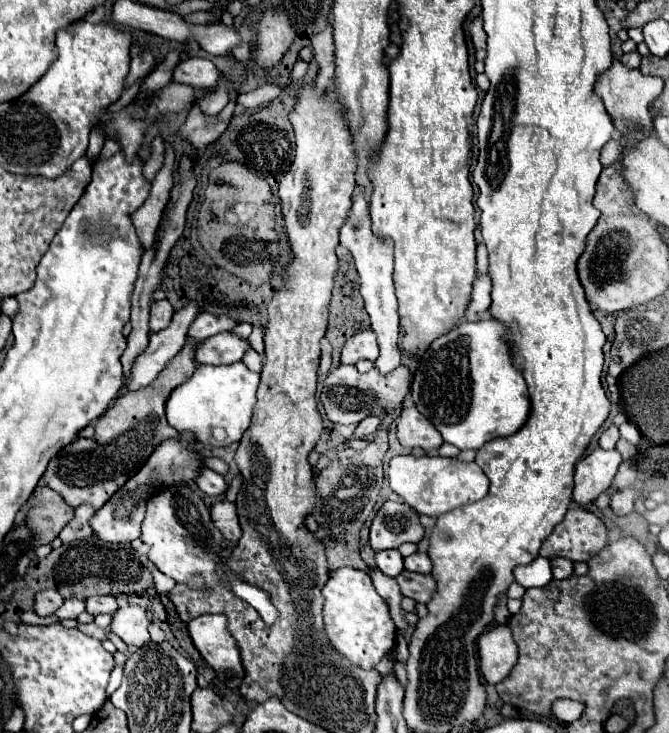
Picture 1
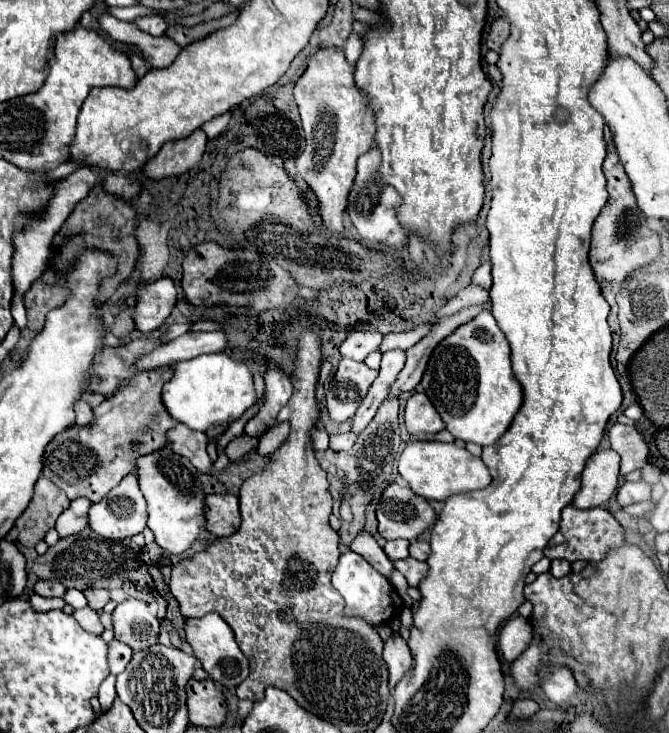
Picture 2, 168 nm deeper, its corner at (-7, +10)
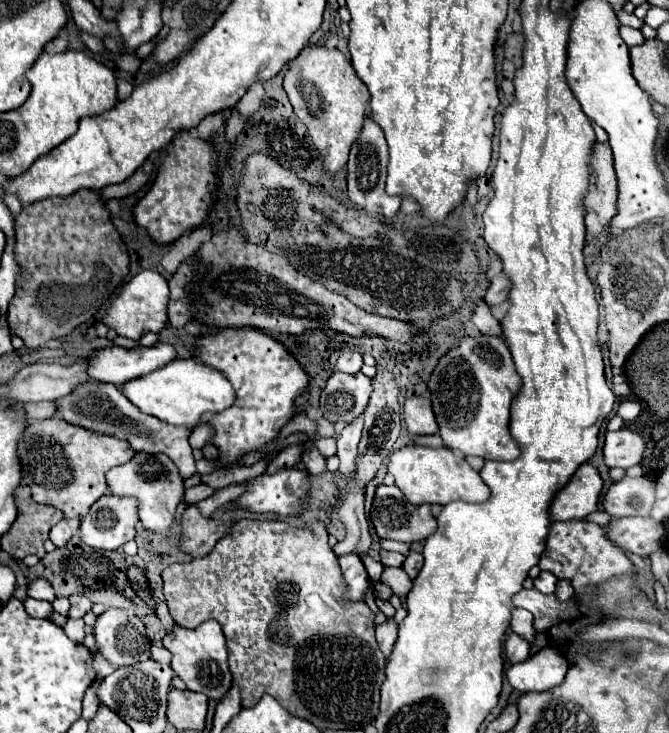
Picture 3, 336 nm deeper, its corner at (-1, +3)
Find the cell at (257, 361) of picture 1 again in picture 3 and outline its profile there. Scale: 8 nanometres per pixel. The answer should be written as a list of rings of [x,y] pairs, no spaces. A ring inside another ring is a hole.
[[[208,424],[197,426],[192,430],[189,442],[193,449],[200,449],[203,446],[210,444],[210,440],[214,435],[214,431]]]

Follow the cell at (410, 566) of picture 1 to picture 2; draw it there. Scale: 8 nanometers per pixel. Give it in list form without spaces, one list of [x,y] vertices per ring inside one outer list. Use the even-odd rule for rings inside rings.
[[[416,541],[410,545],[410,557],[418,561],[426,561],[430,557],[430,545],[426,541]]]

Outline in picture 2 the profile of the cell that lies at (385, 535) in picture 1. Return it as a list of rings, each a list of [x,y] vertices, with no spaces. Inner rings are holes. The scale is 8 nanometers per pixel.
[[[390,483],[376,507],[378,533],[384,539],[416,539],[434,525],[436,513],[426,499],[412,493],[410,487]]]

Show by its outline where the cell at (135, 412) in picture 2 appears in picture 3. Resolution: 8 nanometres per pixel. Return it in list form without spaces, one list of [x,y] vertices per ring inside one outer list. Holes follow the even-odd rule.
[[[50,418],[36,422],[32,420],[26,428],[26,436],[20,444],[20,460],[22,460],[22,484],[28,484],[32,488],[32,498],[38,504],[50,504],[64,512],[64,516],[84,516],[88,514],[90,506],[106,494],[106,472],[114,466],[126,464],[132,460],[136,452],[130,448],[128,440],[120,440],[116,436],[106,436],[100,432],[90,432],[82,426],[74,426],[62,418]]]

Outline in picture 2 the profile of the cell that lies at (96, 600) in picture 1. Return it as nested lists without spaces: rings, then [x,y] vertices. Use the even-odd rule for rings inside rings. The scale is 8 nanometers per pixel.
[[[86,589],[84,595],[88,599],[88,607],[92,607],[96,611],[100,611],[110,601],[110,593],[106,589]]]

